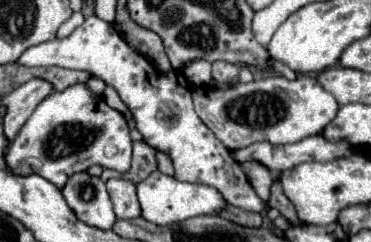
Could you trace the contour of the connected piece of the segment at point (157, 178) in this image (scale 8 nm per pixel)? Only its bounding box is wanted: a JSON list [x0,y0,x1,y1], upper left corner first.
[136,172,226,226]

